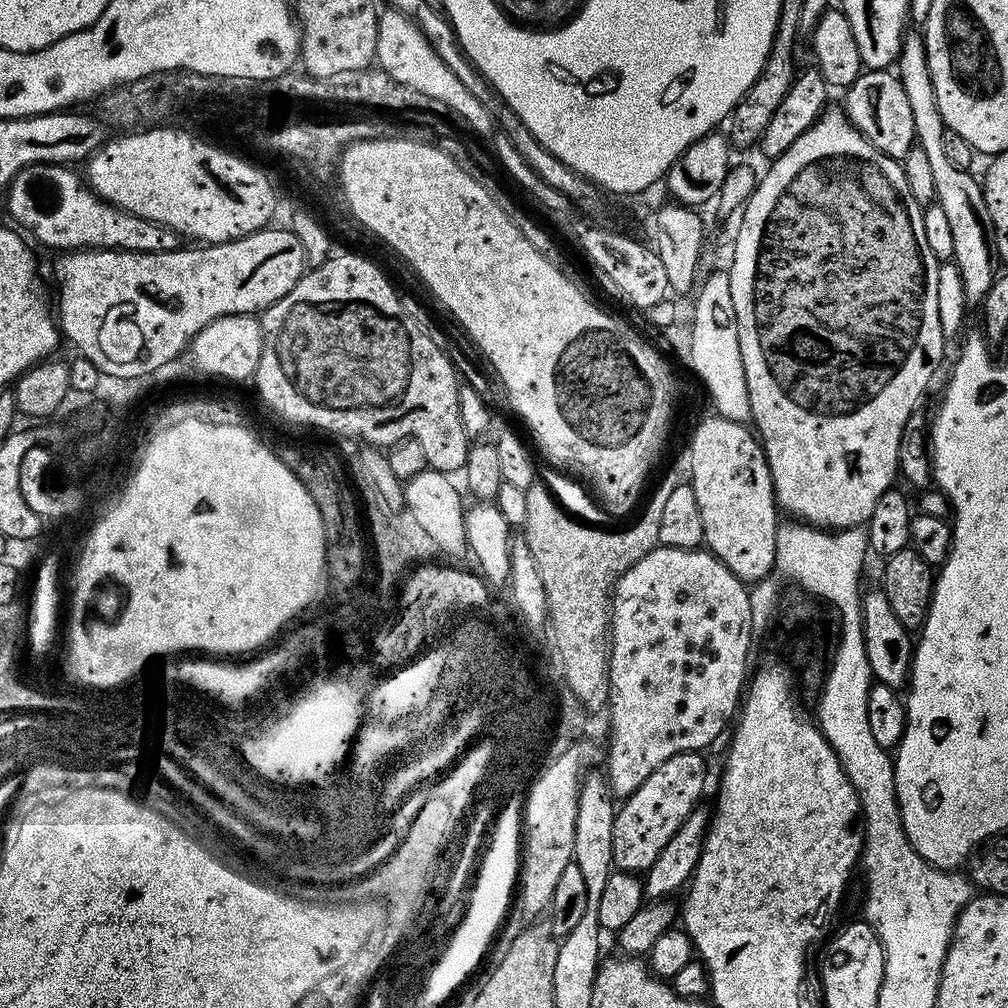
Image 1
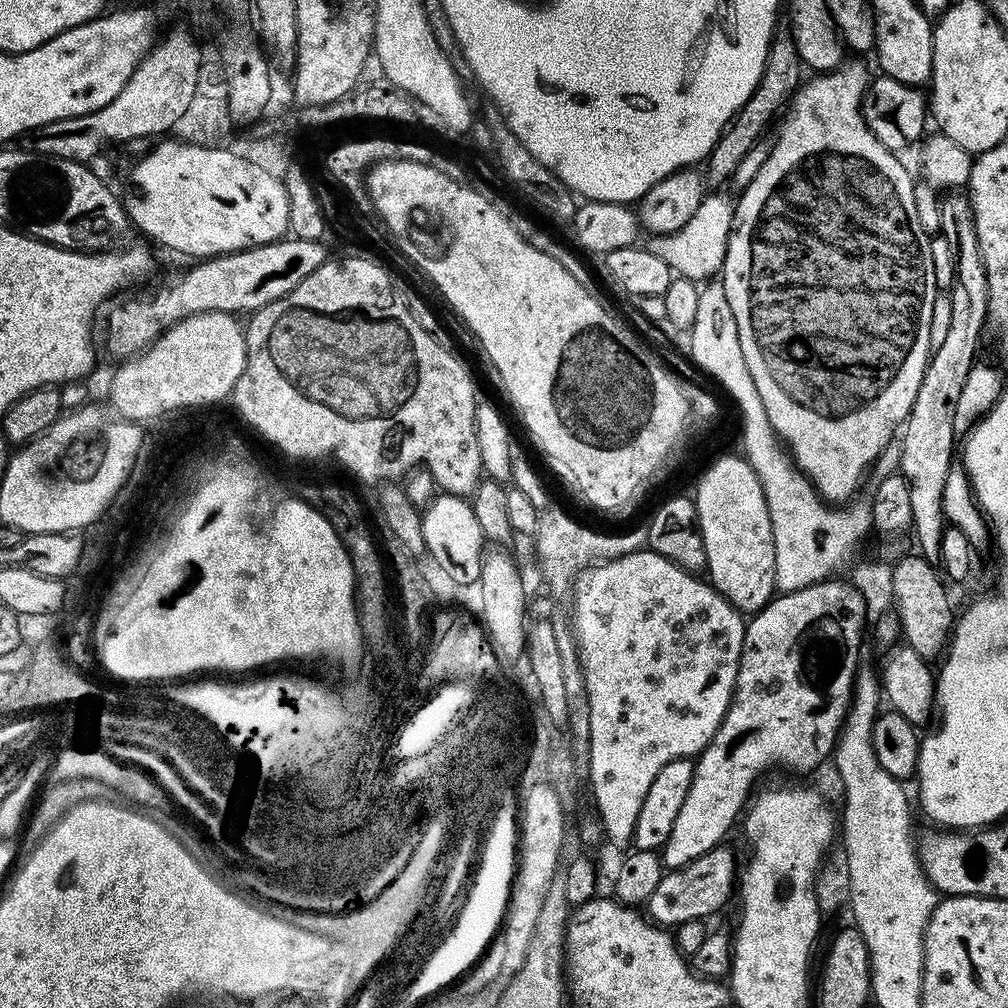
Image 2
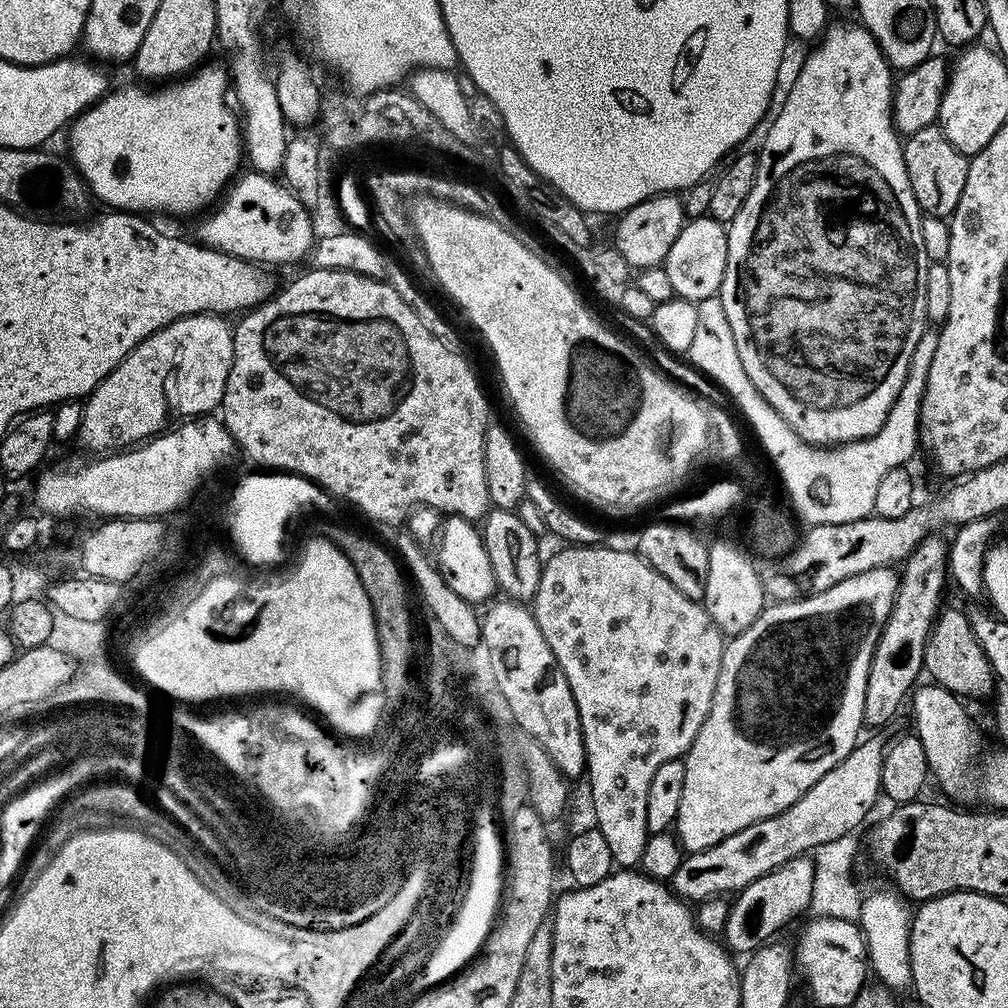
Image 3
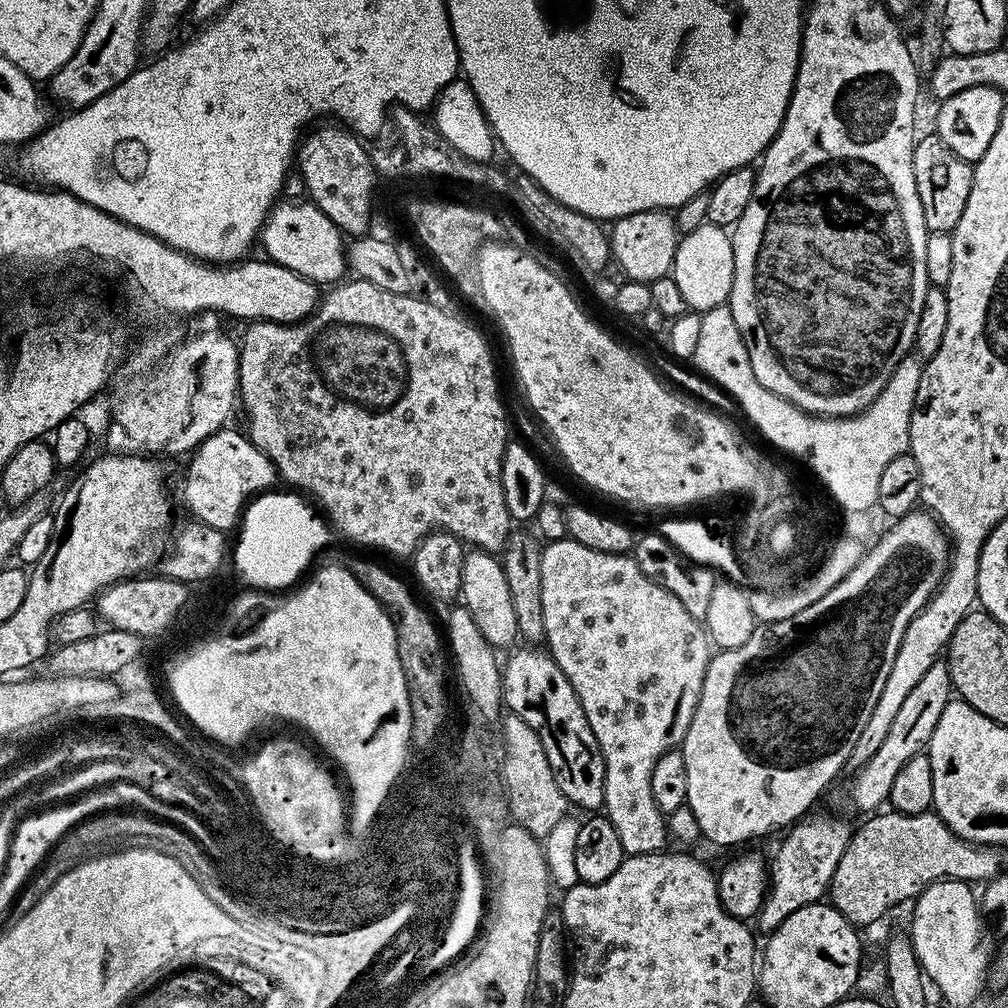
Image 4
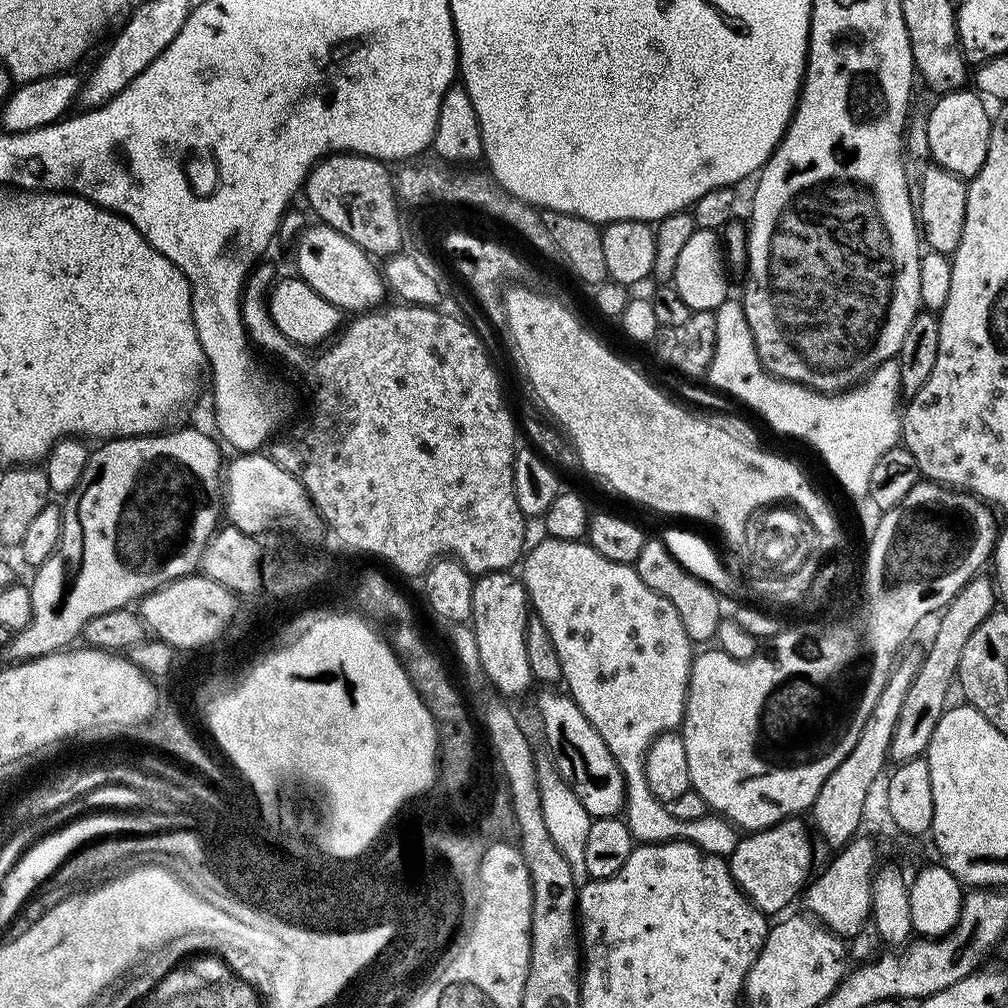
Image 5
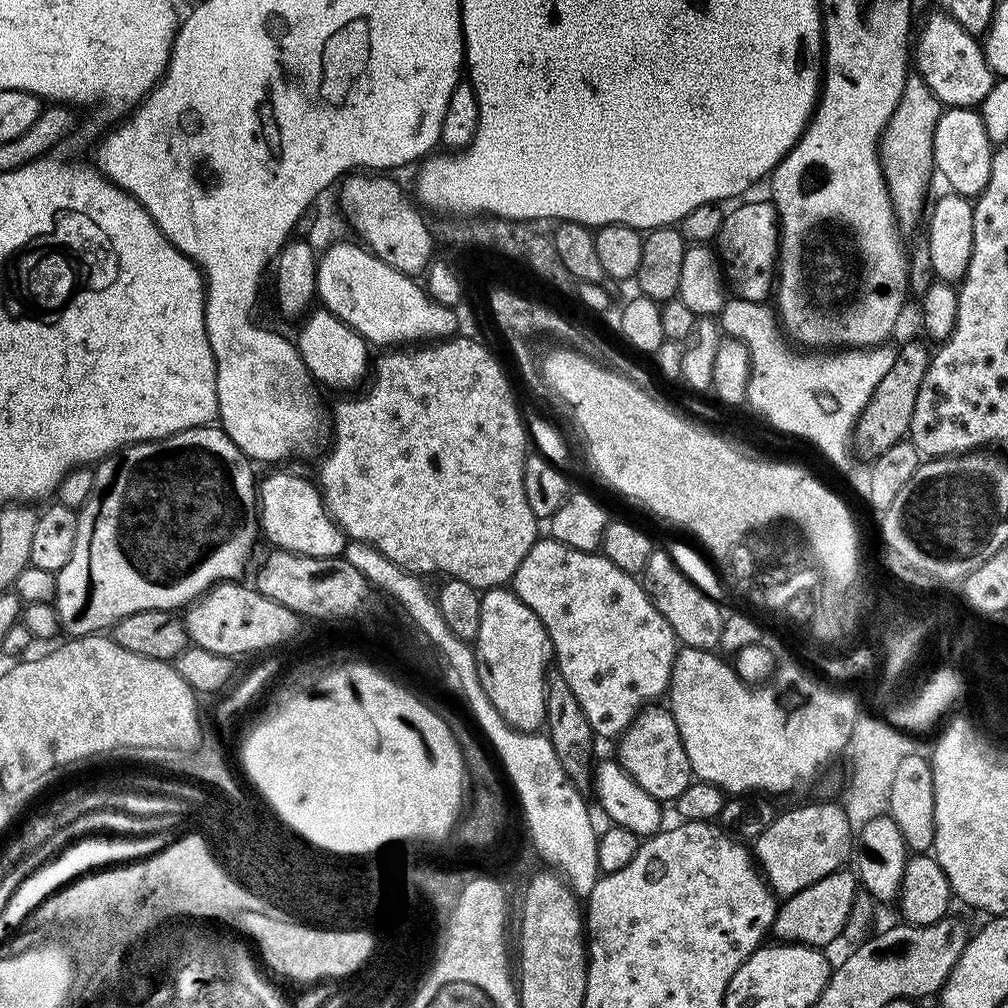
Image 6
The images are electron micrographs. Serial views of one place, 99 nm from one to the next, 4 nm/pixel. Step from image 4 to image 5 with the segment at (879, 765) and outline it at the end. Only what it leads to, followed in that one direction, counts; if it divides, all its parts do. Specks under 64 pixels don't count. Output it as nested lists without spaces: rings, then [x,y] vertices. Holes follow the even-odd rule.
[[[977,575],[966,585],[956,597],[948,603],[939,617],[940,629],[928,648],[928,656],[921,659],[920,669],[906,694],[906,702],[902,702],[902,714],[898,714],[898,722],[892,739],[891,759],[896,762],[914,760],[923,757],[928,751],[928,743],[934,734],[934,726],[942,718],[942,714],[949,707],[948,691],[953,691],[957,683],[956,671],[958,662],[962,658],[962,646],[978,630],[980,623],[994,611],[998,604],[998,593],[993,581]]]

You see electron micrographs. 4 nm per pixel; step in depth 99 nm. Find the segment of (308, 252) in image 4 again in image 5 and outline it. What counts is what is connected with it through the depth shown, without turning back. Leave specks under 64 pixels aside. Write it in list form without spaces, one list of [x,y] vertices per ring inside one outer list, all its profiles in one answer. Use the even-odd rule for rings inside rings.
[[[323,222],[313,223],[300,233],[294,248],[299,279],[318,290],[318,294],[322,294],[322,298],[340,309],[341,313],[359,314],[375,310],[385,303],[384,278],[377,261],[350,238],[338,234],[338,230]]]

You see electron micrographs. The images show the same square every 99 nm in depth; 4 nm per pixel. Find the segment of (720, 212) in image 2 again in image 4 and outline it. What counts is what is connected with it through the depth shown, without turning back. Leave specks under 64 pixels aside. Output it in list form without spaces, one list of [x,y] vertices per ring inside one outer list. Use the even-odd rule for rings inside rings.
[[[707,222],[685,233],[676,245],[670,274],[691,311],[703,314],[725,303],[733,285],[733,248],[729,233]]]

